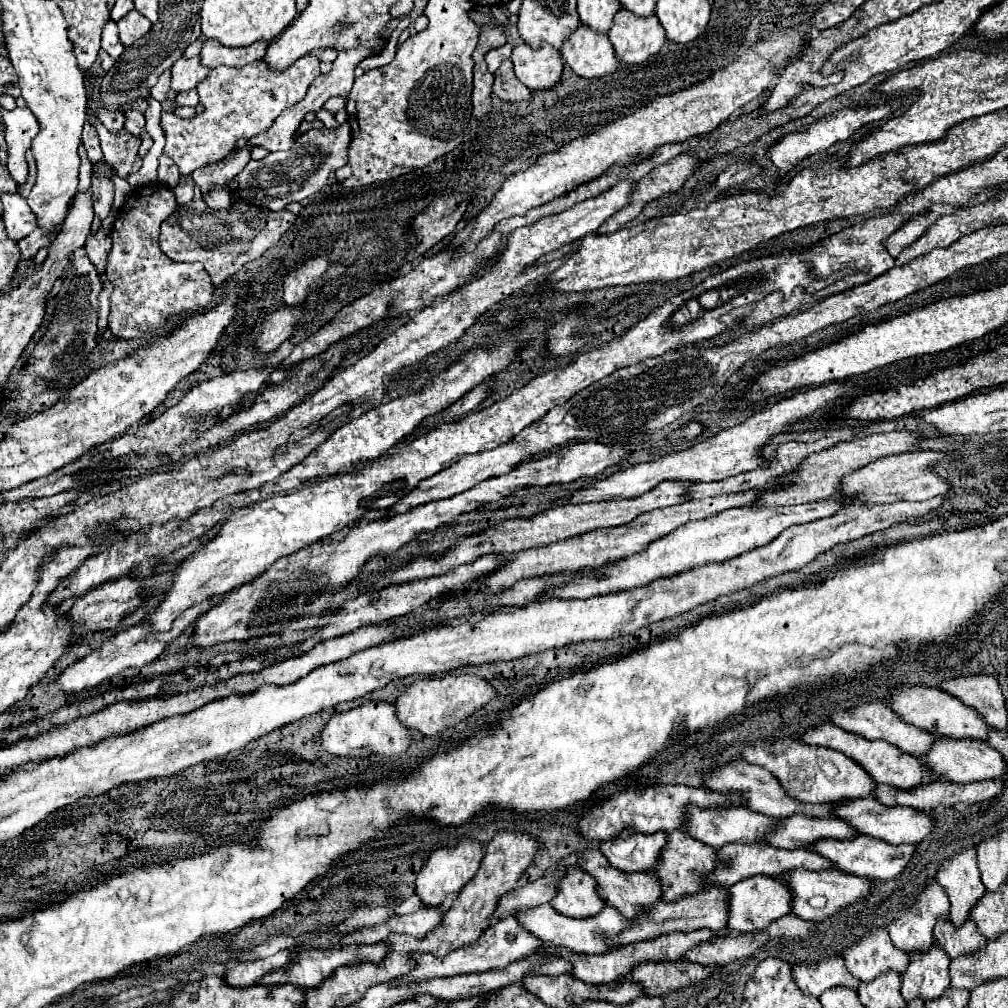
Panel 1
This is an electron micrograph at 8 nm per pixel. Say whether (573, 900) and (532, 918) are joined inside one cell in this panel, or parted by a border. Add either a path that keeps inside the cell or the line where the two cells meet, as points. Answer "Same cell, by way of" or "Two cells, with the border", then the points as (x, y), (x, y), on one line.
Two cells, with the border (549, 903), (552, 907), (556, 908), (558, 913), (566, 915), (566, 917), (575, 918), (593, 917), (605, 905)

